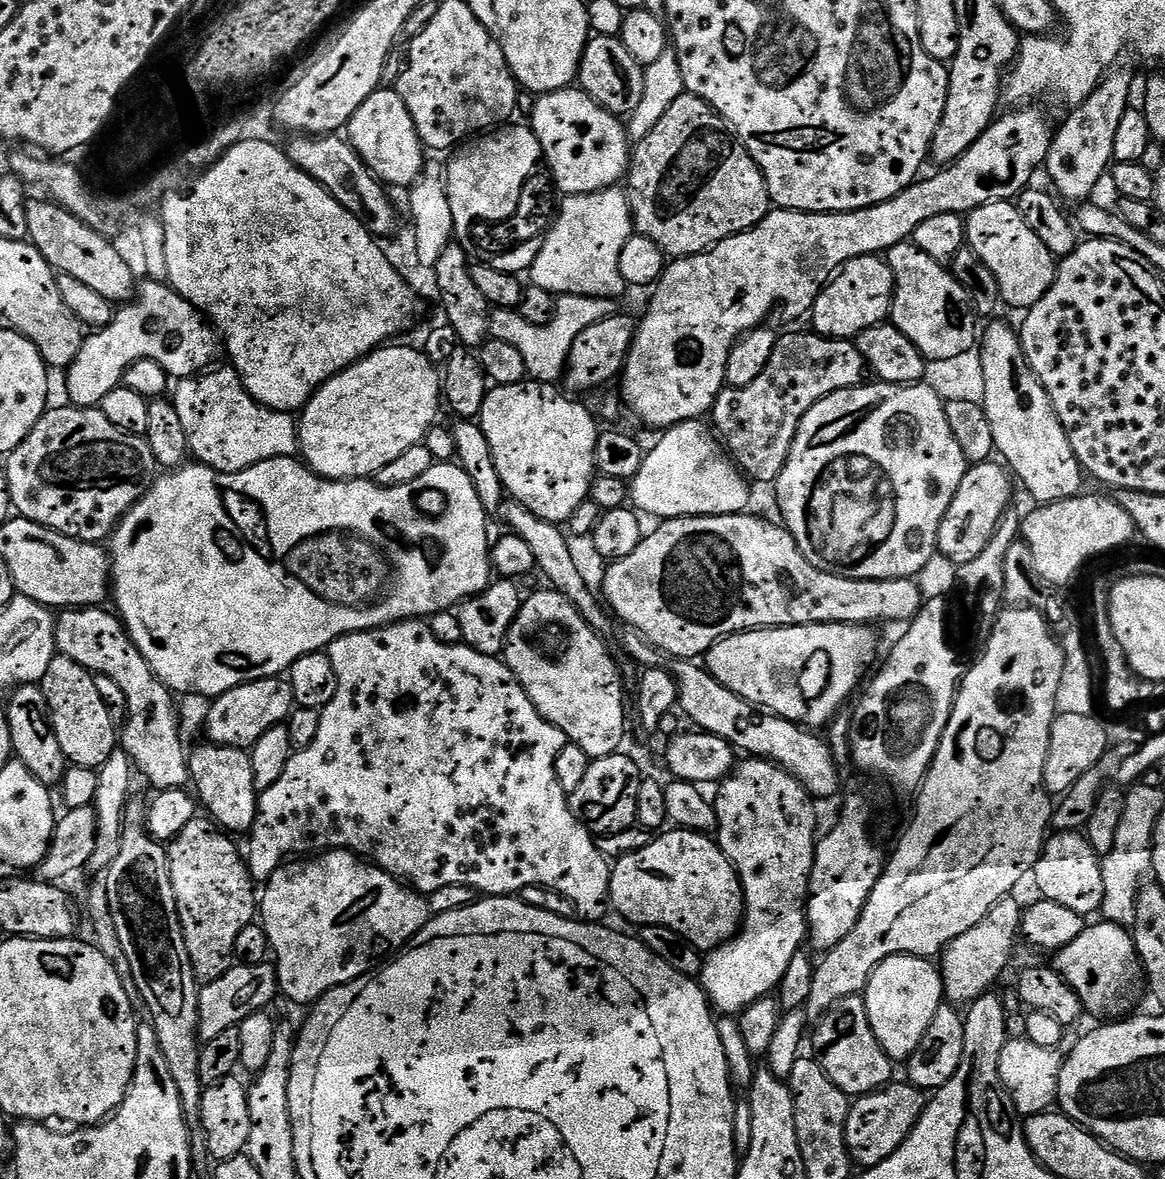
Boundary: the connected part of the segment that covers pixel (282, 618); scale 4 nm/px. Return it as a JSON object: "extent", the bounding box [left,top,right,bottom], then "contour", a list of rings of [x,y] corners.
{"extent":[110,456,494,698],"contour":[[[296,456],[270,458],[266,462],[258,462],[241,472],[219,472],[199,462],[188,462],[175,470],[169,471],[167,474],[161,475],[156,483],[152,485],[150,491],[116,525],[116,530],[110,537],[110,545],[112,544],[112,548],[110,547],[110,559],[112,562],[111,587],[114,589],[114,600],[116,596],[116,607],[114,608],[138,650],[141,651],[141,654],[146,658],[146,662],[152,667],[153,674],[167,688],[176,694],[189,692],[190,694],[215,698],[255,680],[265,680],[271,676],[279,677],[281,674],[287,673],[293,662],[298,658],[302,658],[311,652],[327,649],[328,645],[340,636],[345,636],[351,632],[369,632],[375,628],[385,628],[387,624],[398,624],[401,620],[431,618],[435,612],[447,612],[455,609],[460,601],[483,592],[494,579],[490,539],[488,540],[488,520],[490,520],[489,513],[485,512],[482,502],[478,502],[478,490],[474,490],[474,482],[460,467],[459,463],[456,462],[433,463],[432,468],[426,470],[426,474],[422,474],[422,478],[414,478],[414,482],[406,482],[402,486],[394,486],[393,488],[384,488],[372,478],[367,480],[326,480],[317,472],[312,471],[307,463],[301,462]]]}

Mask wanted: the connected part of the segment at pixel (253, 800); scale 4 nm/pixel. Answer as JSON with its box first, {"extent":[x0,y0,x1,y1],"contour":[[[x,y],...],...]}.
{"extent":[187,742,258,834],"contour":[[[204,742],[201,748],[193,752],[191,749],[187,762],[191,783],[196,783],[195,795],[202,808],[209,812],[205,813],[229,834],[251,833],[258,803],[251,755],[243,748],[228,748],[225,744]]]}

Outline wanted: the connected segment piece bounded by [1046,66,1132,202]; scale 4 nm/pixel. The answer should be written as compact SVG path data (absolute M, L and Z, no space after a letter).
M1116 66L1100 81L1098 87L1082 103L1075 105L1072 112L1064 120L1061 128L1055 129L1052 145L1048 151L1046 172L1052 179L1051 187L1065 201L1084 202L1096 188L1100 179L1105 179L1110 165L1113 163L1114 137L1118 131L1118 122L1122 122L1122 114L1130 107L1128 100L1132 96L1132 72L1128 68Z

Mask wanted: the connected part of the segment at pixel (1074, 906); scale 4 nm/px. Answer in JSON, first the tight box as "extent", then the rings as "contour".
{"extent":[1035,831,1104,918],"contour":[[[1079,831],[1049,835],[1035,866],[1043,899],[1058,902],[1058,906],[1066,906],[1066,910],[1074,910],[1085,918],[1091,917],[1091,912],[1099,913],[1104,897],[1101,863],[1101,857],[1090,846],[1087,835]]]}

